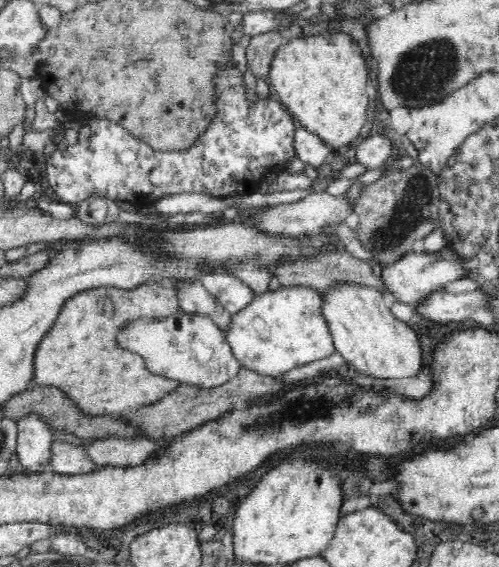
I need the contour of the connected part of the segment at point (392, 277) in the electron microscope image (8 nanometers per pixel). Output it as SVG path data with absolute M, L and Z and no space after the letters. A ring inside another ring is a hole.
M446 245L436 253L429 253L429 251L425 251L425 253L407 252L395 263L389 266L384 265L380 271L387 288L393 292L392 297L401 303L414 306L423 303L431 293L445 289L447 285L451 285L455 281L469 278L464 258L461 252Z

